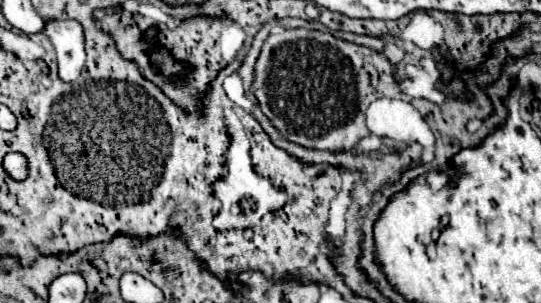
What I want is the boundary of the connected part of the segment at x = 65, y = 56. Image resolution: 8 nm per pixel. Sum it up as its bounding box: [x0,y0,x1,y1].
[44,20,86,82]

